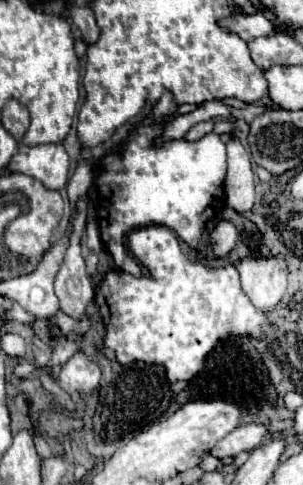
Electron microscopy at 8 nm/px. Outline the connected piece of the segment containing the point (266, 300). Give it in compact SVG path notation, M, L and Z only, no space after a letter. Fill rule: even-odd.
M254 253L238 263L242 287L250 301L262 309L272 311L286 295L286 259L278 255Z

